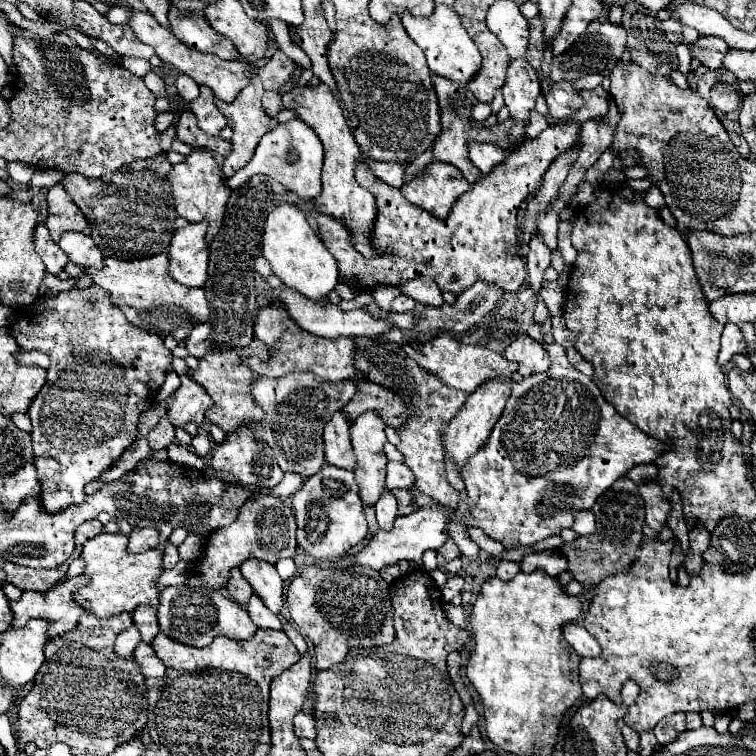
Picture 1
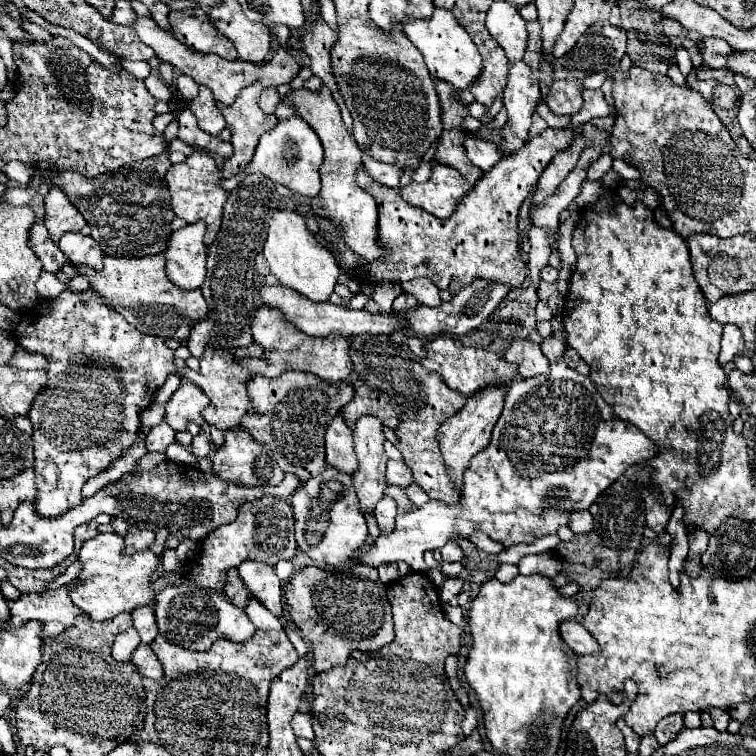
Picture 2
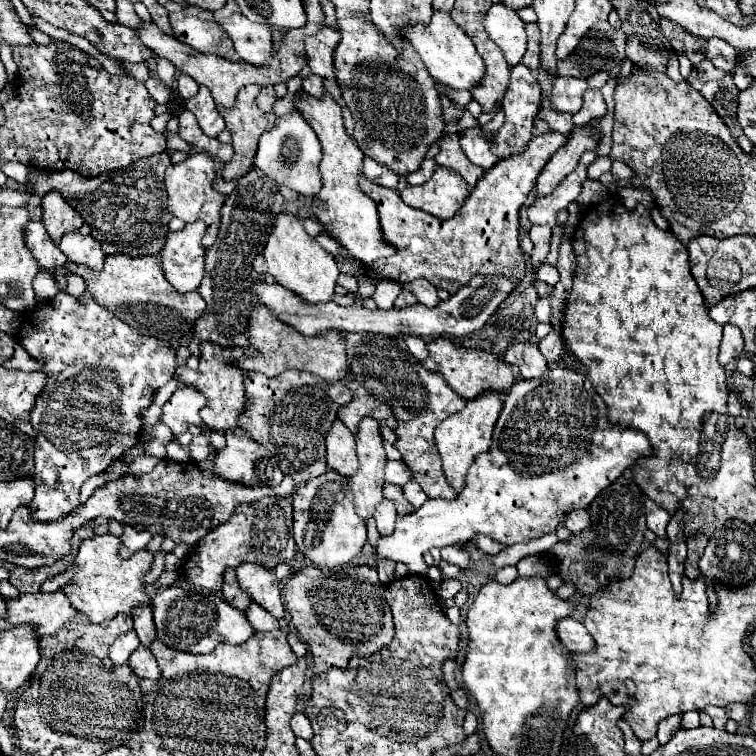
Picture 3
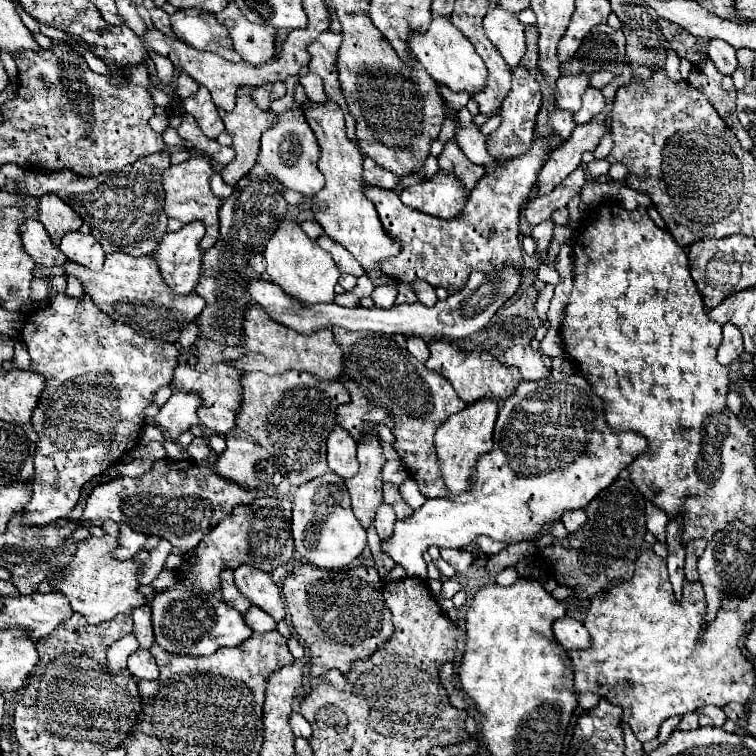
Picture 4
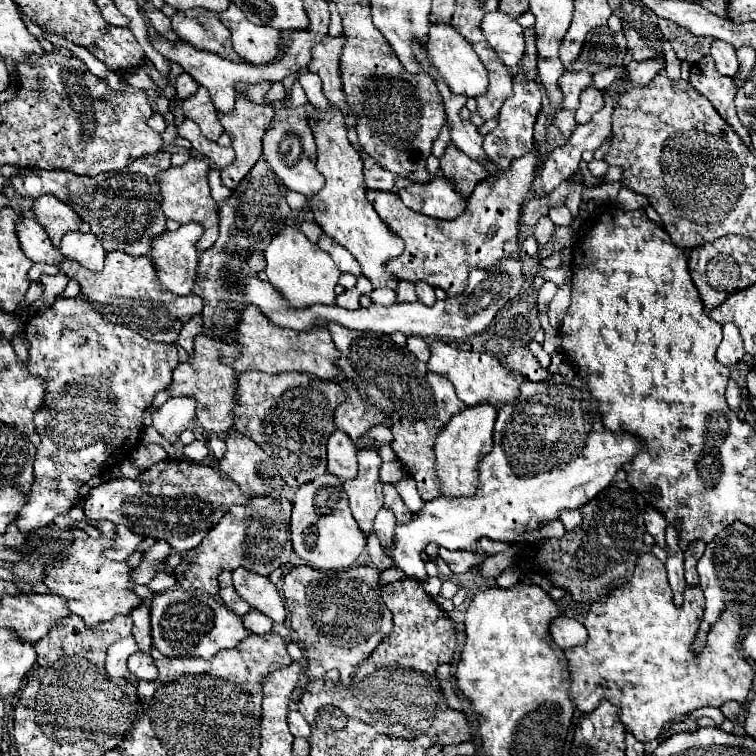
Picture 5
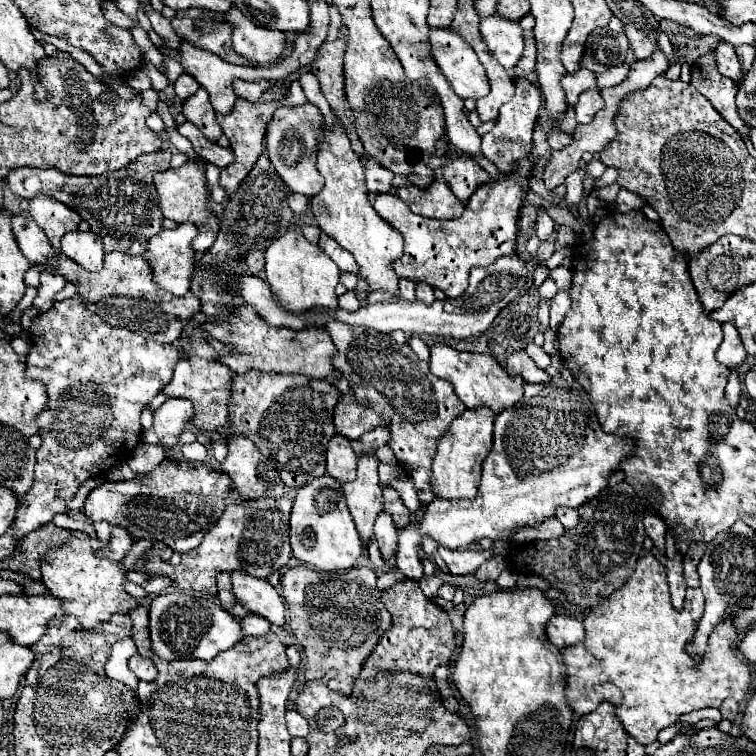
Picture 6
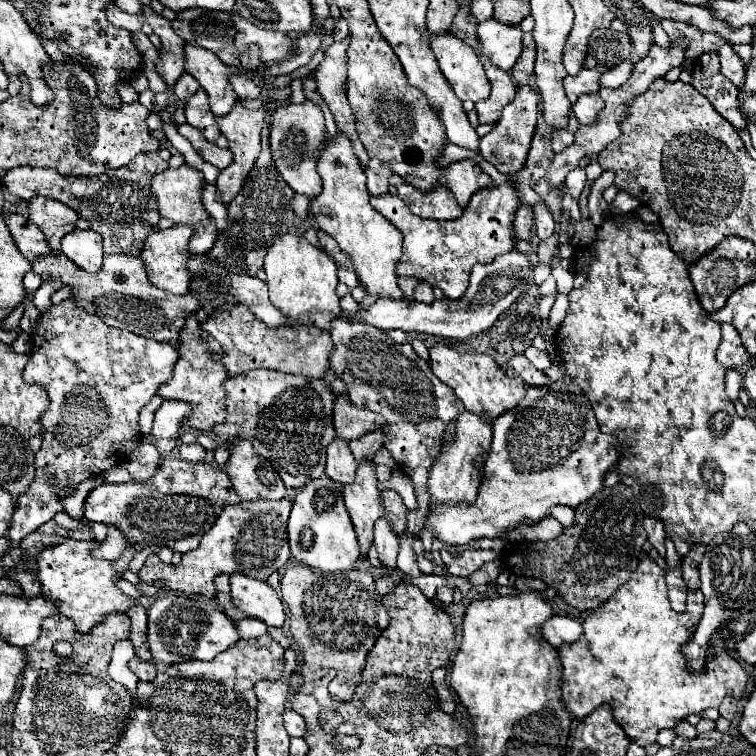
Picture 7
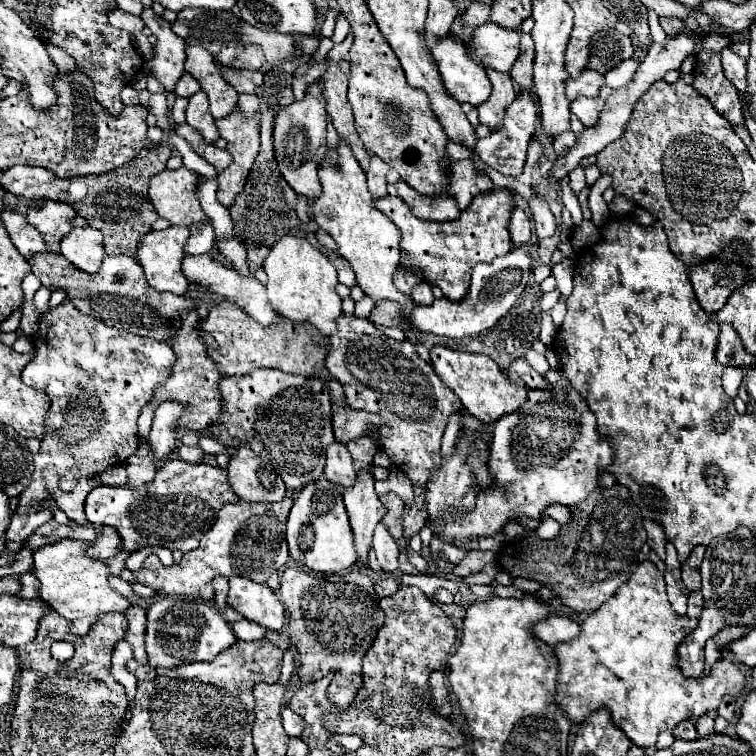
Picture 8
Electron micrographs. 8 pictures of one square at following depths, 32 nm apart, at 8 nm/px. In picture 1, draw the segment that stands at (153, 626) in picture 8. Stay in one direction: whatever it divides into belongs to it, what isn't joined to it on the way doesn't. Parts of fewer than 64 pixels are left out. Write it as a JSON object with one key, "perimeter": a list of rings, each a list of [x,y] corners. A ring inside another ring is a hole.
{"perimeter":[[[198,584],[164,588],[160,596],[160,606],[158,606],[158,624],[166,636],[180,640],[182,644],[196,646],[196,648],[208,646],[212,638],[218,634],[236,638],[236,640],[248,640],[258,630],[258,626],[252,622],[246,608],[236,604],[224,592],[206,588],[206,586],[198,586]]]}

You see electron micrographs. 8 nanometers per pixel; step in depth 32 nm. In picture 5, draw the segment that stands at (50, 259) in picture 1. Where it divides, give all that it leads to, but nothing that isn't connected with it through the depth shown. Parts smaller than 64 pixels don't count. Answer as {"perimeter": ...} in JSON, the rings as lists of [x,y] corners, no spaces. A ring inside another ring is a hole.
{"perimeter":[[[20,218],[16,226],[18,226],[16,232],[18,232],[20,246],[30,260],[42,262],[42,264],[60,264],[64,260],[64,256],[58,252],[58,248],[52,246],[52,242],[48,240],[48,234],[40,224],[36,224],[36,220]]]}

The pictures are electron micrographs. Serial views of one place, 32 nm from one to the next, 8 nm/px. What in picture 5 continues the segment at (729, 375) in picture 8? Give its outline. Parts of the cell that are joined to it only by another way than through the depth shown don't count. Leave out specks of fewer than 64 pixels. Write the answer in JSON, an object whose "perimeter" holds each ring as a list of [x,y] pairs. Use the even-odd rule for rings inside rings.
{"perimeter":[[[734,378],[729,380],[725,396],[730,409],[738,413],[742,402],[742,390],[740,390],[740,386],[738,386],[738,382]]]}

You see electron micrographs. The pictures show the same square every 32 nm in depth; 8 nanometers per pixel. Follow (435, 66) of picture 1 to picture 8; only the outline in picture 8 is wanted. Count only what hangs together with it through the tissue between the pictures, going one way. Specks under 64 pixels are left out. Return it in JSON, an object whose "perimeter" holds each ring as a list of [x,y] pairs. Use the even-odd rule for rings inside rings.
{"perimeter":[[[444,36],[436,40],[432,54],[448,92],[458,102],[470,102],[478,106],[480,102],[488,100],[492,86],[486,70],[476,60],[472,60],[470,48],[466,48],[464,42]]]}

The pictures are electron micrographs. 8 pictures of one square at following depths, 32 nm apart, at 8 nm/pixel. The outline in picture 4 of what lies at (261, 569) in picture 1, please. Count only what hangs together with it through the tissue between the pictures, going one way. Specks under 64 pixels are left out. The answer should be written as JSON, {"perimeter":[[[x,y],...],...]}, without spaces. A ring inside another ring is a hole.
{"perimeter":[[[242,564],[234,570],[234,580],[238,590],[258,608],[268,612],[274,620],[284,618],[284,606],[280,598],[280,588],[272,580],[270,572],[258,570],[254,566]]]}

